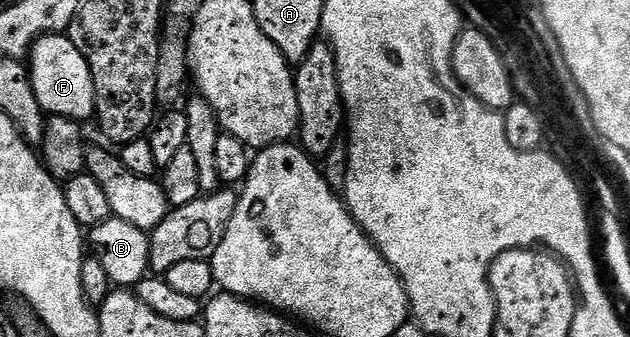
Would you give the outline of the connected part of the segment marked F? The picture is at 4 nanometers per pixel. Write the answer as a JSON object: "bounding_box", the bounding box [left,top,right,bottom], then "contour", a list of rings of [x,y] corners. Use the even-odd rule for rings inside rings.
{"bounding_box":[29,35,95,122],"contour":[[[70,35],[41,36],[31,45],[29,75],[37,94],[37,102],[44,113],[52,116],[68,116],[80,122],[90,121],[95,114],[95,91],[89,62],[81,58],[81,50],[73,46]]]}

